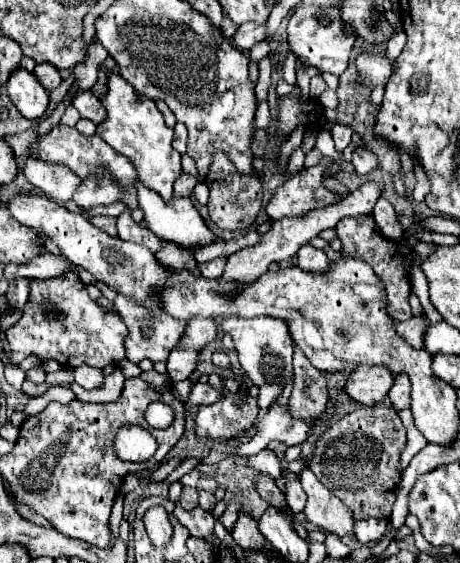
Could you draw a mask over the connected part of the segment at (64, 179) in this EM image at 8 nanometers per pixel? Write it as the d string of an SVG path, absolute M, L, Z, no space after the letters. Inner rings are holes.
M30 157L24 165L24 177L38 187L42 179L42 193L54 199L56 203L64 205L66 201L72 199L74 191L78 189L80 181L78 175L74 175L66 165L56 165L50 161L40 161L36 157Z

